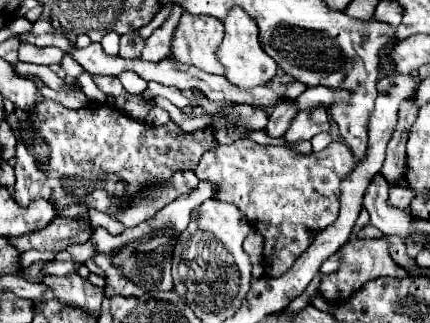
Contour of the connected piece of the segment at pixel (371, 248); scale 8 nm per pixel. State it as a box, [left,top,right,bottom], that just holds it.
[319,240,407,304]

